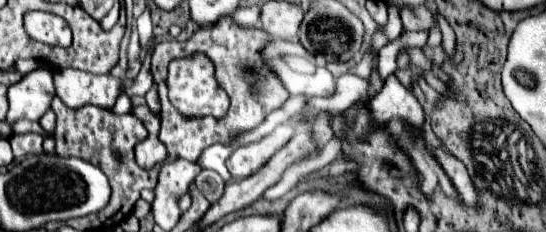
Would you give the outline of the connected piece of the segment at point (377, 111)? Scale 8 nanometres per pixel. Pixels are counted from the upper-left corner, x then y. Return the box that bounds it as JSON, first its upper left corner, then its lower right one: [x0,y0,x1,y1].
[363,74,425,137]

